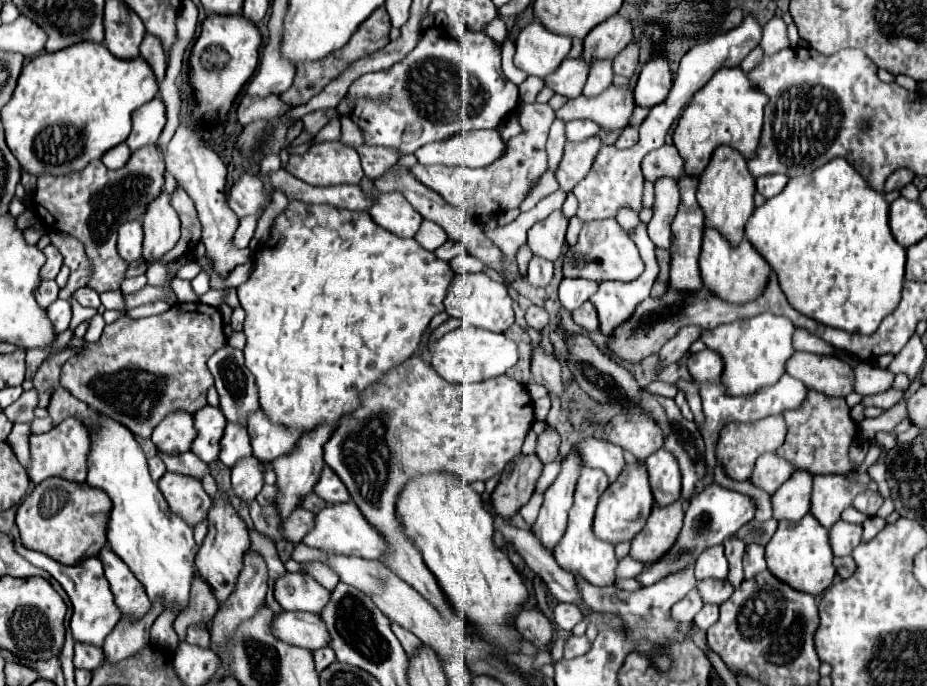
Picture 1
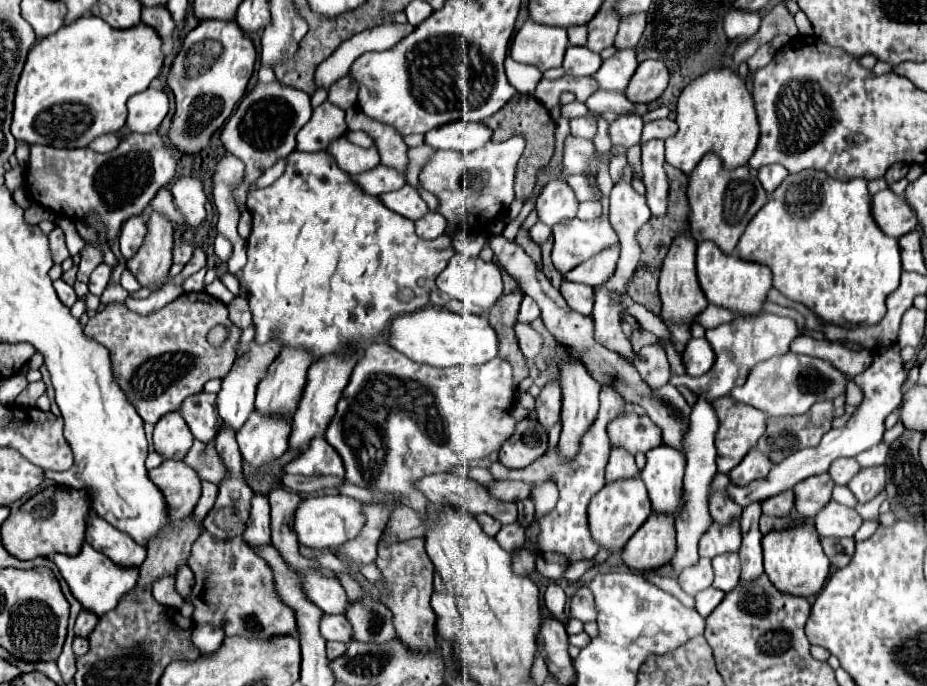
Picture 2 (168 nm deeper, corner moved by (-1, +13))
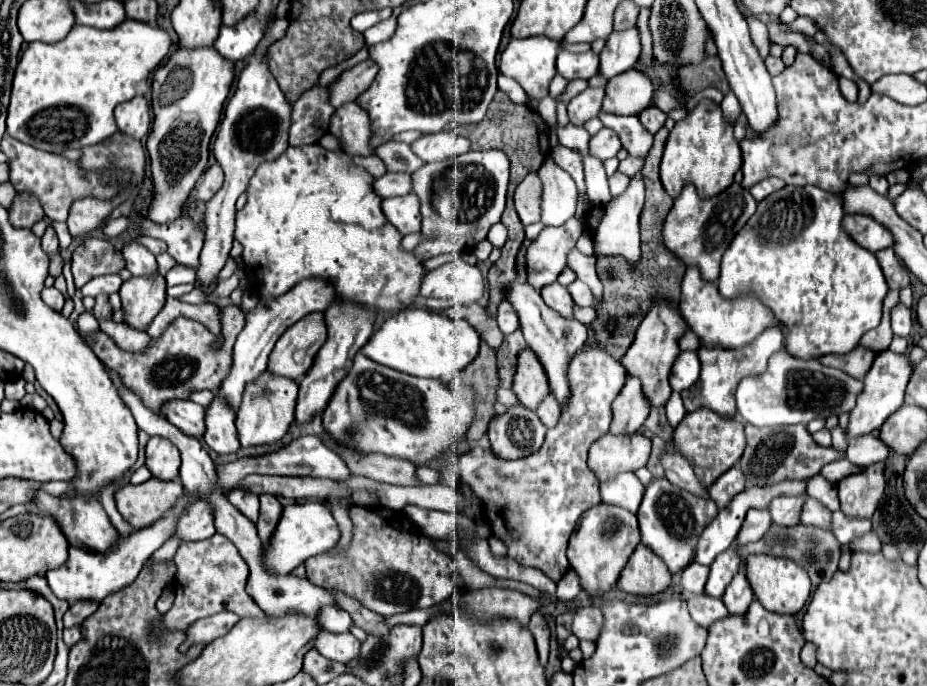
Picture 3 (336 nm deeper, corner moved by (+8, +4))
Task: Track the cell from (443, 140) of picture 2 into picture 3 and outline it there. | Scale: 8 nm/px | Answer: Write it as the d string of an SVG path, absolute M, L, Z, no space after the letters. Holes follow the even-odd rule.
M442 130L438 134L420 136L412 144L412 150L424 162L438 162L438 160L448 160L466 154L470 150L470 140L452 130Z

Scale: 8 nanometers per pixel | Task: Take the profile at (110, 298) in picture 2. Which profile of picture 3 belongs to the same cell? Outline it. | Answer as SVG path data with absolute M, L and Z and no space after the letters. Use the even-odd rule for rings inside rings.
M100 318L100 330L106 332L118 346L124 346L126 350L144 350L148 340L148 334L142 330L136 330L128 326L126 322L114 322L112 318Z

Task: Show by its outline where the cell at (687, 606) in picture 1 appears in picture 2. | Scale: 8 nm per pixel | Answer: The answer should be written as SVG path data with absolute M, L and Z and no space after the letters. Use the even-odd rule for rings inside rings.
M699 559L695 565L683 569L679 575L679 585L687 595L697 595L699 591L711 587L711 583L713 583L711 559Z

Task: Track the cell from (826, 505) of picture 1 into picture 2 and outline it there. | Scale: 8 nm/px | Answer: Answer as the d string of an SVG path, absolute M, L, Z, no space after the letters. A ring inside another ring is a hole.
M827 473L809 477L807 481L801 481L795 485L793 495L795 495L795 513L801 519L813 519L831 499L831 489L833 481Z

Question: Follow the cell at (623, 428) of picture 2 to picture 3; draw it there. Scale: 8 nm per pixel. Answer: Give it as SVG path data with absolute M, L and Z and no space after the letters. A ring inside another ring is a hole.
M604 434L588 454L588 466L598 480L612 478L618 472L634 472L646 466L650 458L650 440L642 434Z

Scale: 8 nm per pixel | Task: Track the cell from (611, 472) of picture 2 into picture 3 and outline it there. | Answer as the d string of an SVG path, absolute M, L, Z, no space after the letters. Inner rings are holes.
M632 472L616 474L614 478L600 484L600 496L606 504L622 506L630 512L636 512L642 500L642 482Z

